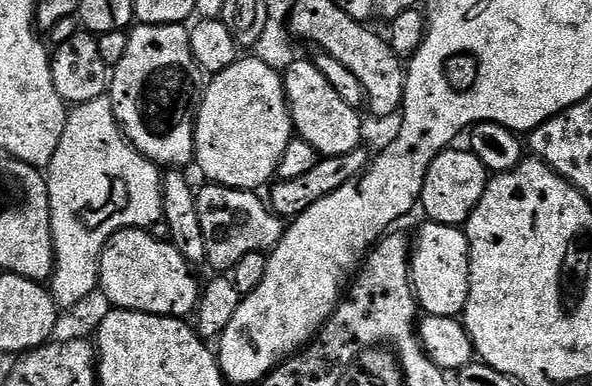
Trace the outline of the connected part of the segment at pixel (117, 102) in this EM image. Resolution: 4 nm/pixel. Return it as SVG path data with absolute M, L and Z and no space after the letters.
M182 23L135 25L127 36L125 55L109 75L109 98L124 139L163 169L183 169L195 158L195 117L201 99L201 72L191 52L191 33Z

